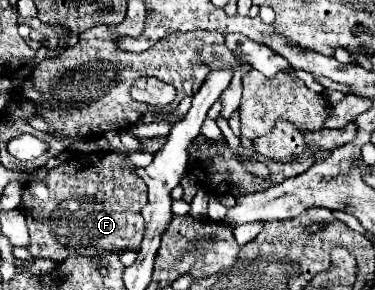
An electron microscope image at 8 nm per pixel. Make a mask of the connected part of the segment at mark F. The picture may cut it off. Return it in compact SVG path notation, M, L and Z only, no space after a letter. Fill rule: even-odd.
M98 151L98 153L90 153L90 155L78 157L78 167L74 167L74 165L76 165L76 163L74 163L74 155L78 155L78 153L72 153L70 159L66 159L64 165L60 165L60 167L56 167L56 169L50 169L50 177L48 177L46 181L32 181L32 183L28 183L28 185L24 187L24 191L22 191L22 201L20 201L20 207L18 207L18 209L26 215L26 223L28 223L30 243L26 245L26 249L28 249L30 255L34 255L34 257L50 257L50 259L54 259L54 261L62 261L62 259L66 259L66 257L70 257L70 255L90 255L90 257L94 257L94 255L100 255L100 253L104 253L104 251L120 251L120 249L122 249L122 251L124 251L124 249L138 251L138 249L140 249L140 241L142 241L142 237L144 237L144 219L142 219L140 211L142 211L142 207L146 205L146 185L144 185L144 181L136 175L134 163L130 161L128 155L122 155L122 153L116 153L116 151ZM96 155L104 156L96 163Z

